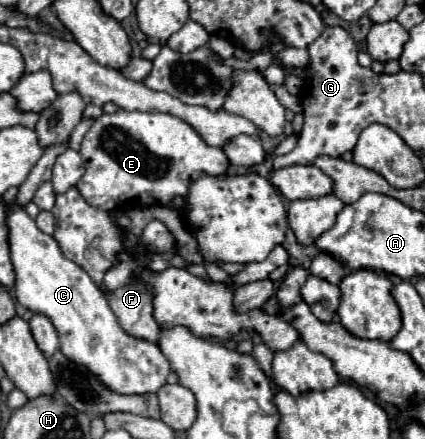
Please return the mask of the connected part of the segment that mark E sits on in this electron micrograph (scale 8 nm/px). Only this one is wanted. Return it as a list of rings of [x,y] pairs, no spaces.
[[[125,109],[95,119],[79,153],[85,163],[85,175],[79,179],[77,189],[89,205],[103,211],[147,205],[169,207],[175,195],[187,195],[187,187],[201,173],[221,175],[229,165],[223,149],[209,147],[183,119],[169,113]]]

